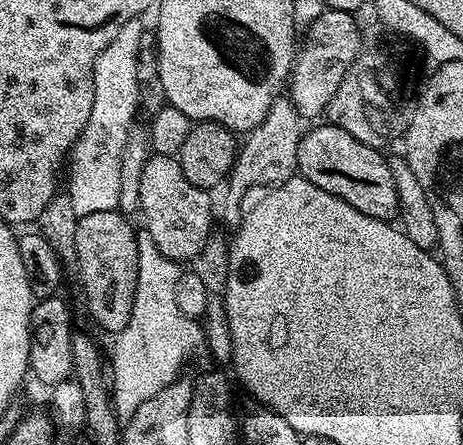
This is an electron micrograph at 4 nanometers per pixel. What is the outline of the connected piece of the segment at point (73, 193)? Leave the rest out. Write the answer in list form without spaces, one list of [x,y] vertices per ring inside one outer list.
[[[130,19],[117,29],[117,37],[101,49],[101,53],[95,58],[93,69],[93,107],[89,113],[89,119],[75,146],[72,147],[69,156],[69,166],[65,171],[65,194],[73,205],[73,213],[77,216],[89,213],[101,213],[102,211],[114,211],[119,205],[119,193],[121,187],[121,145],[125,142],[125,135],[134,119],[135,107],[140,106],[139,86],[137,85],[137,63],[140,61],[143,42],[143,27],[139,19]]]

